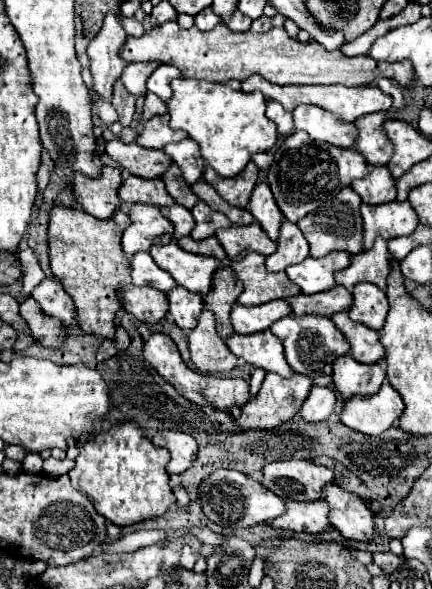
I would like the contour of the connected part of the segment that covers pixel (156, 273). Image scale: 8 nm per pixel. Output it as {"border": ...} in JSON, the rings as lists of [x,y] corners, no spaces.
{"border":[[[138,252],[132,256],[132,284],[152,286],[156,290],[168,292],[176,286],[176,280],[166,270],[162,270],[148,252]]]}

